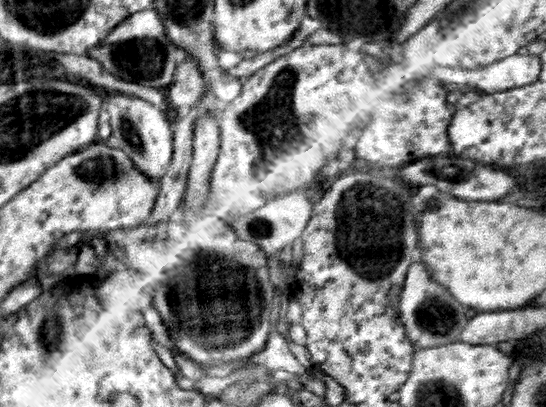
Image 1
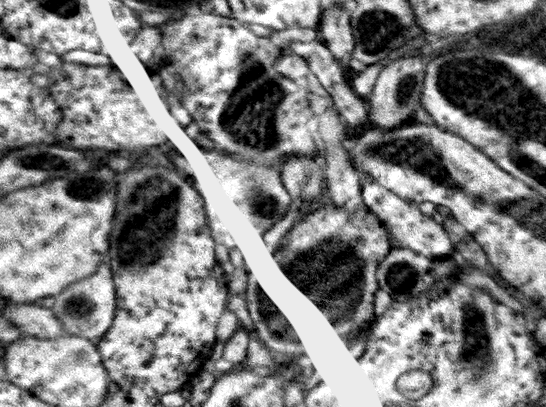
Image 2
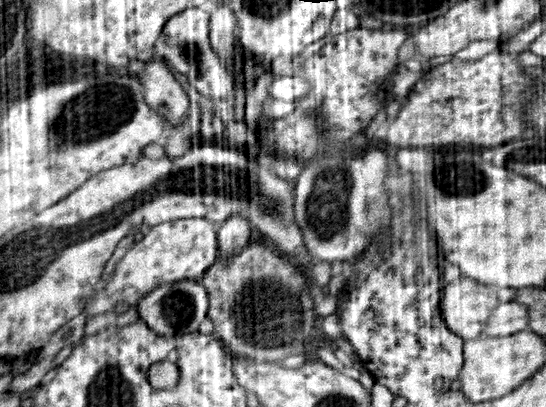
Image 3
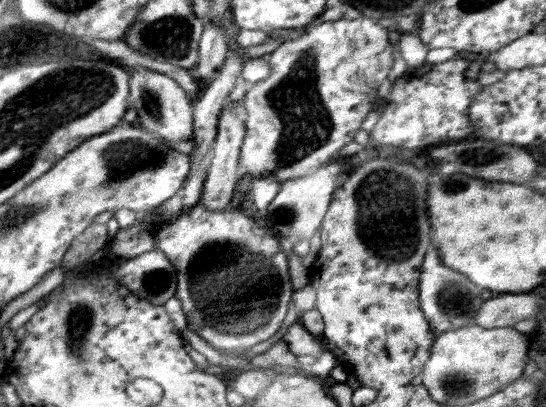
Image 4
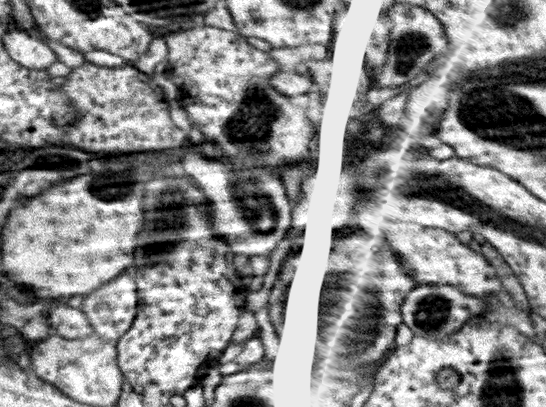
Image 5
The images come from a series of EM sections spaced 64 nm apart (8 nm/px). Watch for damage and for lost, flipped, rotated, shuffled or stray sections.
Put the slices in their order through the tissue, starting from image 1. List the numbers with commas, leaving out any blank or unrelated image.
1, 4, 2, 5, 3

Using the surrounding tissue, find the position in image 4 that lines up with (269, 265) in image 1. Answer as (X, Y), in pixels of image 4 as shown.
(287, 251)

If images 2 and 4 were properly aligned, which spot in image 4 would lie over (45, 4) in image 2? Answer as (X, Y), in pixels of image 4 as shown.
(493, 0)

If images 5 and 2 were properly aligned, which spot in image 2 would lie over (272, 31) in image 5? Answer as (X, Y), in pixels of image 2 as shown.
(267, 17)

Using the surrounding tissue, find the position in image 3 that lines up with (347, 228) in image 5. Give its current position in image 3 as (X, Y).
(261, 230)

